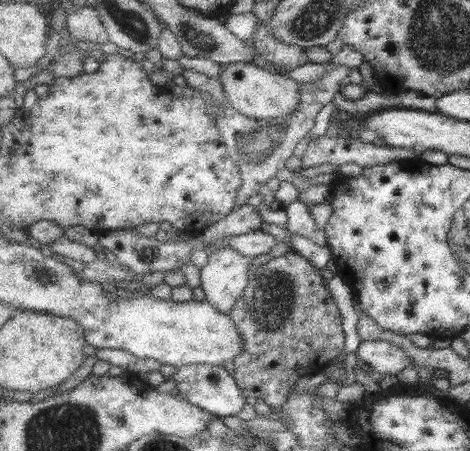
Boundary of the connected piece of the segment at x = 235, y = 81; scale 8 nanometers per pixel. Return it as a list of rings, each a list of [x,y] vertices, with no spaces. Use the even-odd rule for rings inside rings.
[[[241,61],[223,65],[219,80],[233,108],[254,119],[273,120],[273,118],[291,116],[301,104],[301,85],[297,80],[291,80],[286,75],[271,74],[269,70],[249,62]]]

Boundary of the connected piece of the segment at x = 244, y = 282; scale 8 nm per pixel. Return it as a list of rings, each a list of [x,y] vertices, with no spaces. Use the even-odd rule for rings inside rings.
[[[218,246],[210,253],[209,264],[201,268],[201,288],[205,291],[206,300],[215,305],[219,311],[231,313],[237,300],[243,296],[249,286],[250,259],[241,255],[233,247]]]

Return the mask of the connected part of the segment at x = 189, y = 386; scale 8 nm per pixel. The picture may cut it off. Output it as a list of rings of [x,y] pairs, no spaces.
[[[213,364],[179,366],[176,368],[175,374],[168,379],[176,382],[176,389],[183,398],[218,417],[235,416],[247,404],[244,391],[241,391],[241,387],[237,385],[237,379],[223,366],[213,366]]]

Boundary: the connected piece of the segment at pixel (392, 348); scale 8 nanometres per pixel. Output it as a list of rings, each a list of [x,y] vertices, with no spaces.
[[[361,340],[355,354],[381,375],[396,375],[409,366],[416,366],[405,349],[389,341]]]

